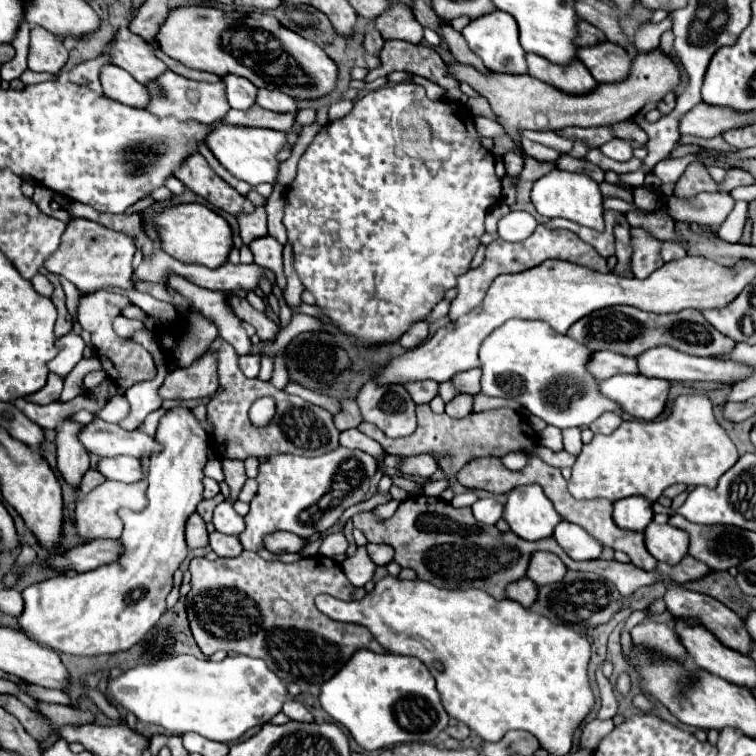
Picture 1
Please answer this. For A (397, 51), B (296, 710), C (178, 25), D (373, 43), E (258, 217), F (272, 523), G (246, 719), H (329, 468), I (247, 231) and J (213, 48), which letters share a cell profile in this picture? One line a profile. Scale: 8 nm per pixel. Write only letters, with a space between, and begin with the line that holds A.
A
B
C J
D
E I
F H
G

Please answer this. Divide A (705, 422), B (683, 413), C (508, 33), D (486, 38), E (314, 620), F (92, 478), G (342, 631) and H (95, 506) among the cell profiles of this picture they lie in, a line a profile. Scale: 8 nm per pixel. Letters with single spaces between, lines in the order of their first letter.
A B
C D
E G
F
H

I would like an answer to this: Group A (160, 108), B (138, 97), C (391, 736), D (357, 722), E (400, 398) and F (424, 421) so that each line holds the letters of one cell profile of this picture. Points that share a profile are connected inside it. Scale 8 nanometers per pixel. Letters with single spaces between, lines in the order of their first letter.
A
B
C D
E
F

